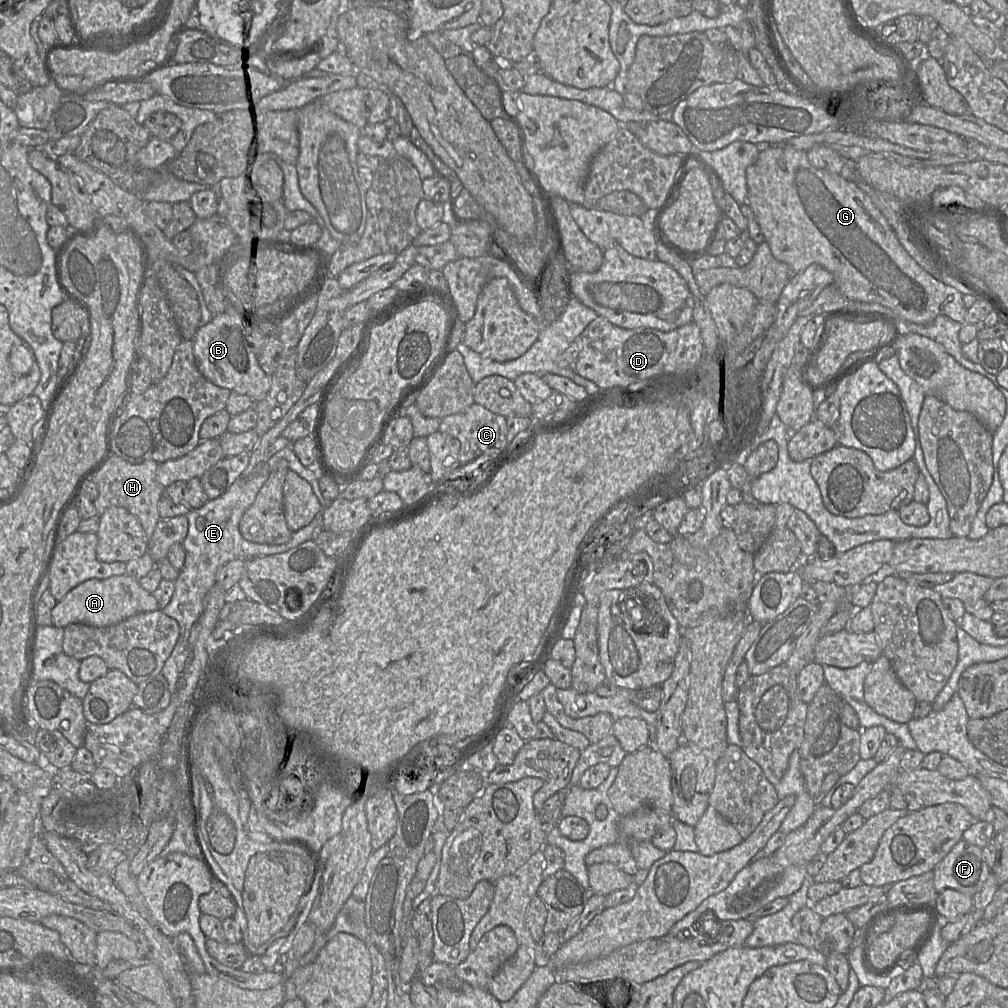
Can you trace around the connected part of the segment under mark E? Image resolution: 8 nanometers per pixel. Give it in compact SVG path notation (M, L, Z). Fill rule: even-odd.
M293 443L283 448L268 461L259 464L249 476L240 476L230 488L220 497L208 500L201 508L190 510L187 514L188 533L182 542L185 550L185 563L179 571L179 576L175 580L175 591L169 604L162 612L174 619L180 628L180 635L171 655L165 662L161 674L168 682L171 693L176 691L176 685L180 678L187 658L189 657L189 636L194 623L201 616L204 609L204 598L209 590L215 585L216 576L220 569L233 560L250 560L256 557L264 557L287 552L300 544L313 540L323 529L324 513L318 513L310 523L310 527L292 533L289 542L281 545L257 544L245 540L240 531L239 523L245 511L253 504L260 489L267 481L270 473L277 466L281 459L288 462L291 471L296 472L305 479L311 486L315 496L323 509L327 509L332 501L326 500L319 486L319 473L305 467L297 458L293 451Z

